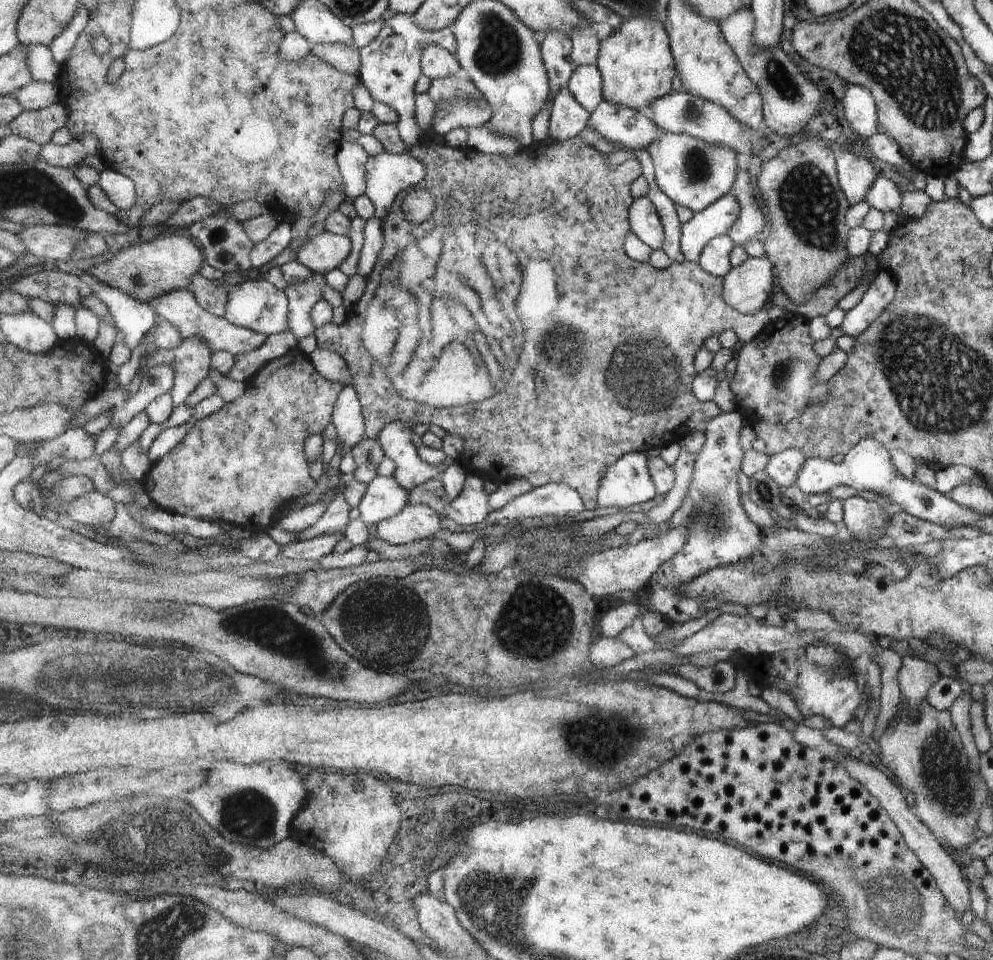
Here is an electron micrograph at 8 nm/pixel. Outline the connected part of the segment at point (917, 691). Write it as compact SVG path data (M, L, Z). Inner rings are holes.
M910 655L900 657L897 684L901 698L908 704L909 716L916 716L916 708L924 699L928 688L939 678L936 666Z

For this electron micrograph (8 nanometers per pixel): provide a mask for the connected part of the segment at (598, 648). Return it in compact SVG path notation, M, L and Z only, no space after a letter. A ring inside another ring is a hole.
M601 636L591 649L592 663L601 672L607 672L629 658L636 652L621 637L607 638Z

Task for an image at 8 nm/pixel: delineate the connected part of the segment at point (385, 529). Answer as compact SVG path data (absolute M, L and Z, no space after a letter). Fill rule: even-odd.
M409 503L398 515L377 524L377 538L404 545L435 536L443 524L436 510L427 505Z

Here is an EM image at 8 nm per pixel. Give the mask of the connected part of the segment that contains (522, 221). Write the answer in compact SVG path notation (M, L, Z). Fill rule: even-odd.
M380 123L373 134L390 153L411 151L425 165L427 176L413 188L428 190L436 200L436 212L427 224L435 228L437 224L447 224L451 216L457 216L455 220L459 222L465 220L463 216L473 216L469 220L475 220L479 225L485 224L483 220L489 220L489 228L493 226L493 232L499 232L499 242L509 246L509 250L515 252L515 256L521 260L525 282L517 310L519 318L523 320L527 338L511 379L505 386L505 394L499 391L497 396L481 404L442 409L404 399L398 393L386 368L365 348L363 328L367 308L371 300L376 298L375 292L379 288L383 270L389 267L399 252L405 250L405 246L417 244L428 235L419 232L431 232L420 224L415 226L417 232L411 232L411 228L407 230L411 242L409 238L389 236L391 216L405 220L403 212L399 212L407 196L407 192L403 191L398 195L392 210L382 219L386 243L375 265L375 272L369 278L365 298L350 308L345 324L329 323L317 328L314 334L319 349L338 352L345 359L352 374L351 384L355 386L362 404L367 439L378 439L388 424L399 421L411 426L436 424L447 434L455 434L466 442L467 449L456 460L465 467L468 474L478 473L497 484L507 483L512 478L526 478L534 488L549 483L565 483L581 494L587 509L595 510L599 507L601 481L608 468L617 460L630 452L645 453L679 442L688 434L703 431L706 422L721 413L712 400L698 401L691 390L693 378L698 375L693 364L697 349L709 335L718 335L724 331L733 331L739 344L751 342L769 322L766 308L750 315L737 312L722 298L723 278L710 275L697 263L687 260L684 263L674 262L668 269L659 270L649 262L641 262L628 255L624 244L632 232L630 208L634 198L631 196L631 184L639 176L644 176L644 166L639 159L629 159L616 170L609 170L601 156L602 152L578 136L563 141L547 140L545 154L537 156L533 152L531 157L525 148L516 155L504 157L482 153L469 146L451 148L444 141L439 142L435 150L429 150L424 143L407 149L398 126ZM629 340L637 340L633 342L633 350L617 352L621 344Z

